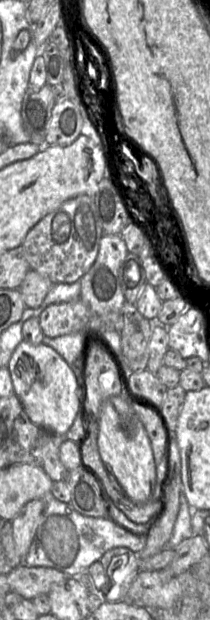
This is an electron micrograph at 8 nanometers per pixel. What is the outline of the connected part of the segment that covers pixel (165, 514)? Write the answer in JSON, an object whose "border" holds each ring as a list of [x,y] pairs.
{"border":[[[169,439],[169,449],[171,449],[174,482],[170,482],[169,485],[166,486],[164,493],[164,510],[159,517],[153,521],[147,534],[144,549],[136,553],[140,571],[144,568],[146,560],[167,546],[179,512],[179,496],[182,493],[182,483],[178,462],[178,456],[180,455],[176,439]]]}

